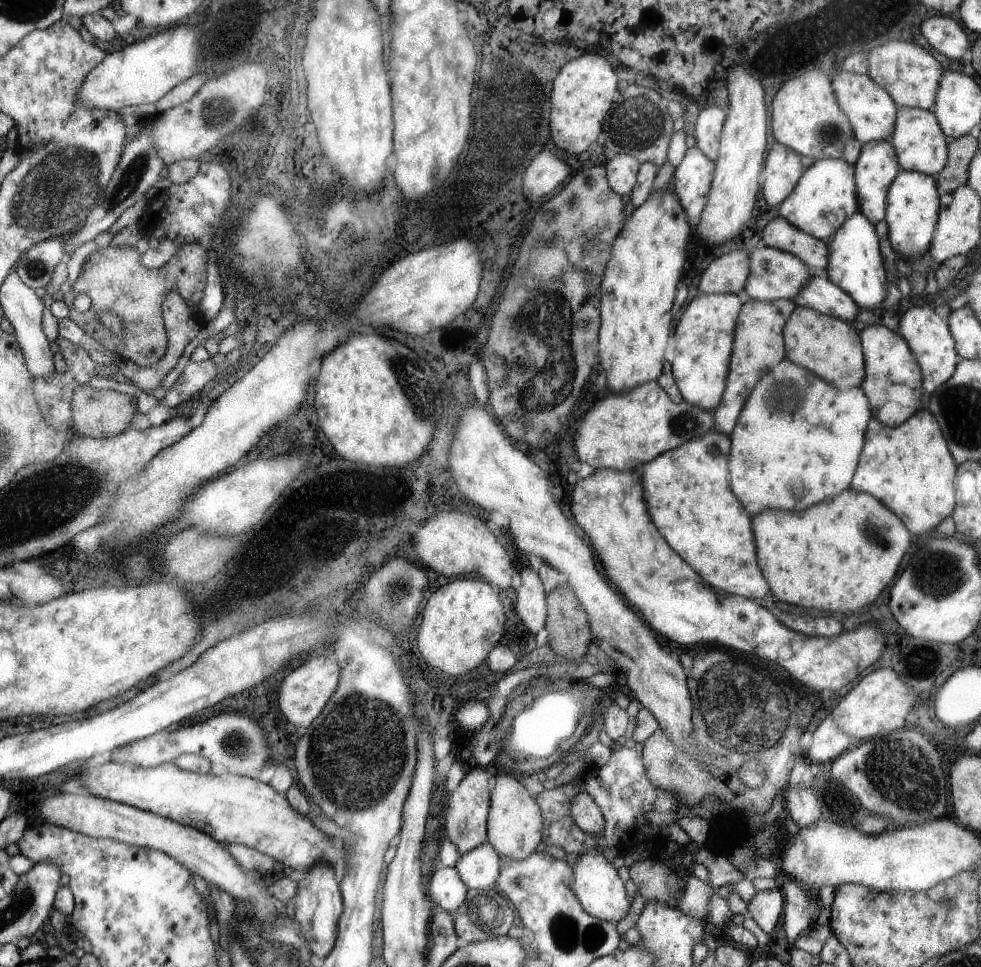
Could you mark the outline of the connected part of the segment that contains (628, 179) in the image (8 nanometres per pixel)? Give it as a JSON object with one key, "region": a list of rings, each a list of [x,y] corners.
{"region":[[[630,154],[609,155],[606,163],[607,179],[611,181],[611,187],[620,196],[630,194],[635,187],[636,176],[639,176],[638,168],[641,162]]]}

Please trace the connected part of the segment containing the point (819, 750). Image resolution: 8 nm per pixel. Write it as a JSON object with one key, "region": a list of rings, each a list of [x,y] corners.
{"region":[[[828,716],[824,722],[808,735],[806,743],[806,756],[810,762],[821,762],[828,764],[840,753],[851,748],[854,741],[848,734],[844,734],[832,716]]]}

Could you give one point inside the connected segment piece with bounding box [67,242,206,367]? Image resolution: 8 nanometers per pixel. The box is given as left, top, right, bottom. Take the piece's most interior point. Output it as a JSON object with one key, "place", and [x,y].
{"place":[115,280]}

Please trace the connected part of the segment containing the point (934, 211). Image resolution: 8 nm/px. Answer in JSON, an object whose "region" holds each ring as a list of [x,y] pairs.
{"region":[[[901,169],[896,175],[887,194],[888,238],[893,250],[905,260],[921,258],[930,250],[935,238],[935,228],[939,222],[938,212],[942,210],[942,200],[938,200],[936,180],[932,175],[920,174],[918,171]]]}

